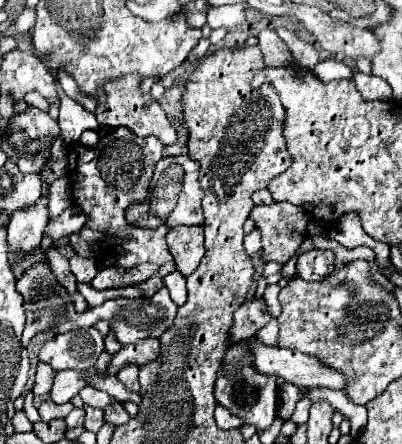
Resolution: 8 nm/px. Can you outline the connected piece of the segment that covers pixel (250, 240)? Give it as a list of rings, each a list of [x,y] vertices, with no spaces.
[[[256,229],[244,237],[244,251],[246,255],[254,255],[260,251],[260,233],[256,233]]]

